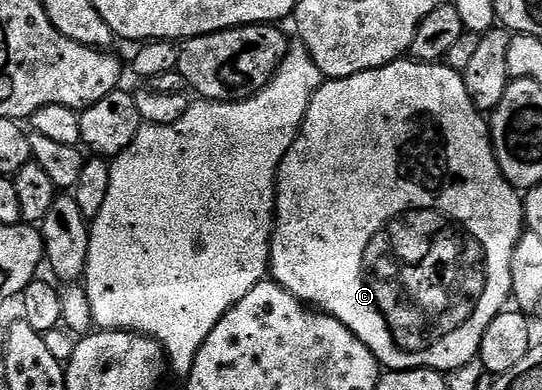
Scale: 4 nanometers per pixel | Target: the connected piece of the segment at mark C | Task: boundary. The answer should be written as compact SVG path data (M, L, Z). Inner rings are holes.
M400 60L391 62L387 66L382 66L376 70L366 70L360 74L354 74L348 78L332 78L324 81L322 88L311 97L309 108L305 112L303 126L295 138L295 143L285 152L285 156L279 165L279 179L275 181L275 231L271 233L271 264L269 267L270 277L281 288L289 291L293 297L300 298L308 306L333 316L373 352L373 356L379 361L380 367L388 371L397 370L437 370L440 372L452 372L461 369L463 365L470 361L478 359L481 340L485 336L485 328L493 324L495 317L503 313L511 298L511 265L513 264L513 248L517 248L519 239L525 233L525 219L523 216L523 198L520 191L508 182L507 178L501 172L501 168L495 159L495 147L491 145L491 131L486 117L475 107L469 92L465 88L465 80L462 73L458 70L452 70L446 64L432 64L418 60Z

